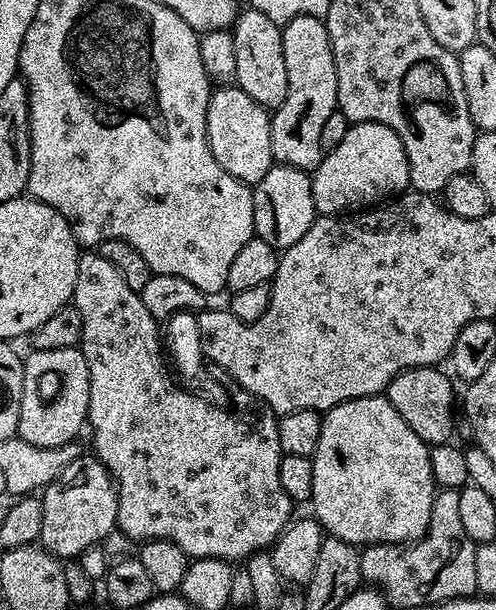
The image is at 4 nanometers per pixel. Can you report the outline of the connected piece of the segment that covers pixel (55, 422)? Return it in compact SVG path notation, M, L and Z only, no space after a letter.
M78 347L31 350L22 364L22 396L17 438L37 447L75 442L88 420L88 365Z

